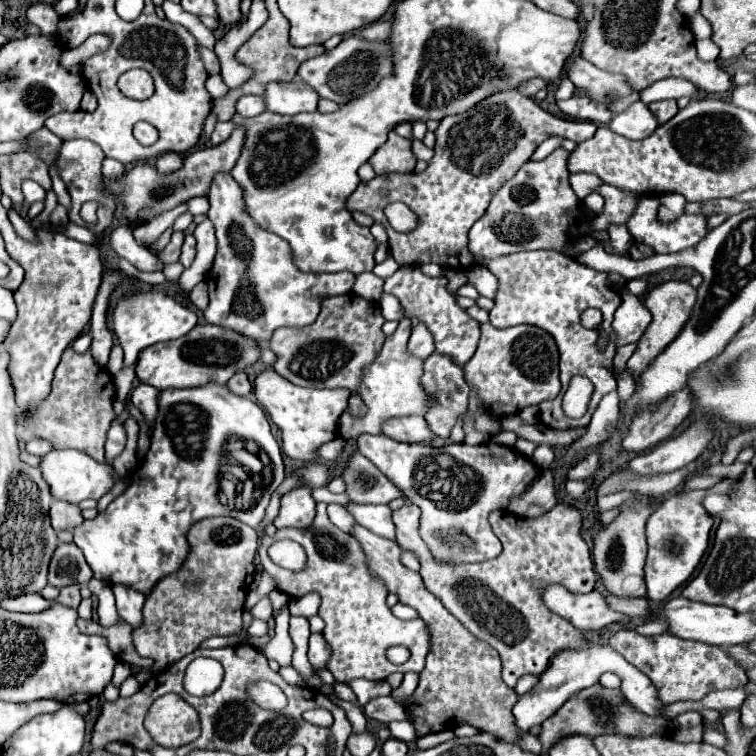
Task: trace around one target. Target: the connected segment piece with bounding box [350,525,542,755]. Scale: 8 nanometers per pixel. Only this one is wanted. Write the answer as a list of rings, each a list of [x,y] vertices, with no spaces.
[[[354,525],[350,535],[364,551],[370,575],[378,577],[390,593],[398,595],[400,603],[414,607],[420,619],[428,625],[430,653],[426,657],[426,667],[420,673],[420,683],[412,695],[406,699],[396,699],[396,703],[406,709],[408,721],[414,723],[418,739],[428,733],[454,729],[460,723],[470,723],[480,731],[494,733],[506,741],[512,739],[526,751],[541,755],[542,743],[539,738],[522,733],[514,725],[512,707],[518,701],[518,695],[502,681],[502,661],[498,653],[494,649],[490,653],[488,643],[476,639],[468,629],[464,629],[464,625],[448,609],[444,609],[430,591],[426,591],[418,573],[408,573],[408,569],[400,563],[402,549],[396,541],[380,537],[362,525]]]

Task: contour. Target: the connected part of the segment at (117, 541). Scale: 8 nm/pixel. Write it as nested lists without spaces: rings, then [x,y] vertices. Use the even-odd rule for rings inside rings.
[[[206,383],[202,387],[192,387],[192,389],[166,389],[158,395],[158,415],[154,421],[150,451],[146,453],[142,463],[132,471],[126,491],[118,495],[106,507],[106,511],[100,511],[96,519],[84,521],[80,527],[74,529],[74,543],[82,549],[86,563],[90,565],[96,579],[114,585],[122,583],[148,595],[148,591],[156,585],[158,579],[162,579],[168,573],[174,573],[184,563],[188,555],[186,533],[192,523],[204,517],[232,515],[244,521],[246,525],[258,529],[258,525],[264,521],[270,495],[282,481],[284,481],[284,463],[282,463],[280,445],[270,433],[270,423],[258,403],[246,397],[238,397],[226,385],[218,385],[218,383]],[[231,435],[244,441],[258,443],[258,447],[270,457],[270,477],[268,481],[264,481],[264,489],[254,493],[250,507],[242,511],[230,509],[222,505],[218,499],[218,471],[222,463],[222,447]]]

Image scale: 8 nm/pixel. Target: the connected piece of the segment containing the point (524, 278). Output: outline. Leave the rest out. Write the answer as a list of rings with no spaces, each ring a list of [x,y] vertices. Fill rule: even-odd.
[[[522,251],[514,255],[506,255],[500,259],[486,261],[486,267],[498,277],[498,293],[494,299],[494,309],[490,311],[490,323],[496,329],[508,329],[512,325],[536,325],[544,331],[548,331],[560,351],[560,381],[562,391],[568,389],[568,383],[574,375],[584,375],[592,381],[594,393],[588,403],[588,411],[580,419],[570,419],[562,411],[562,397],[556,397],[554,401],[540,403],[540,423],[548,429],[568,429],[568,427],[586,427],[590,423],[590,417],[594,409],[598,407],[600,399],[616,389],[614,379],[614,367],[612,359],[616,355],[616,343],[614,343],[614,331],[610,327],[616,307],[620,305],[620,295],[606,285],[606,275],[600,271],[594,271],[590,267],[584,267],[576,263],[574,259],[566,255],[558,255],[556,251]],[[596,307],[604,315],[602,331],[608,337],[608,343],[604,349],[598,347],[600,331],[584,329],[580,325],[580,315]]]

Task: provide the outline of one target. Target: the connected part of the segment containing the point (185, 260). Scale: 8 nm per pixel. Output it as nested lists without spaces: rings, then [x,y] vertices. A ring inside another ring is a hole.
[[[186,233],[184,237],[184,245],[182,245],[182,255],[180,255],[180,263],[188,269],[194,261],[194,251],[196,251],[196,239],[192,233]]]

